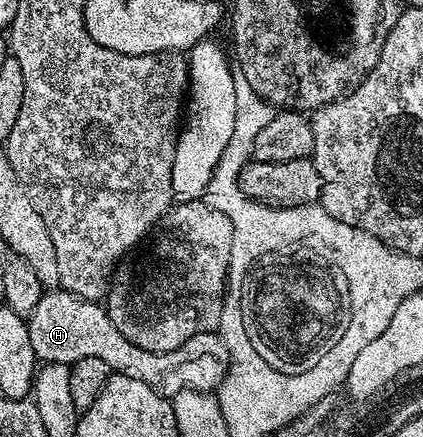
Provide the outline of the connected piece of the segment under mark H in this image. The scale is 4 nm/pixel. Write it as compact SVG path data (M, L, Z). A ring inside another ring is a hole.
M61 289L47 290L40 297L40 305L36 305L28 316L28 337L32 341L35 360L69 365L84 357L96 357L104 361L113 374L136 377L136 381L144 381L144 385L167 397L181 391L213 392L222 384L226 370L230 368L230 354L222 343L221 334L213 331L200 333L196 337L188 337L180 349L152 353L132 345L132 341L112 325L101 302L81 299L71 291Z

